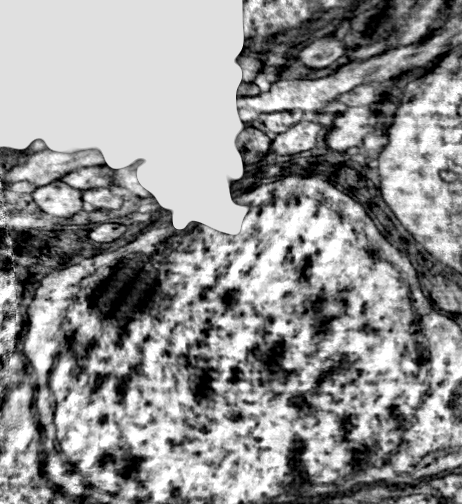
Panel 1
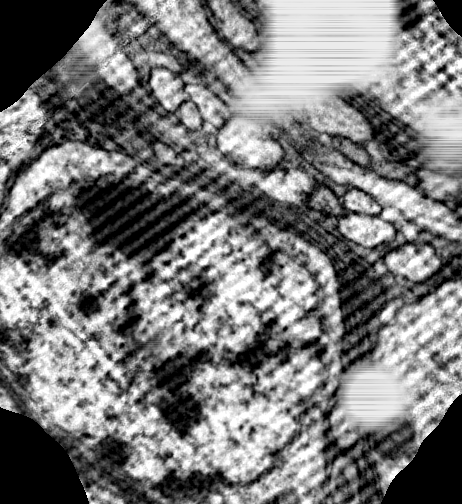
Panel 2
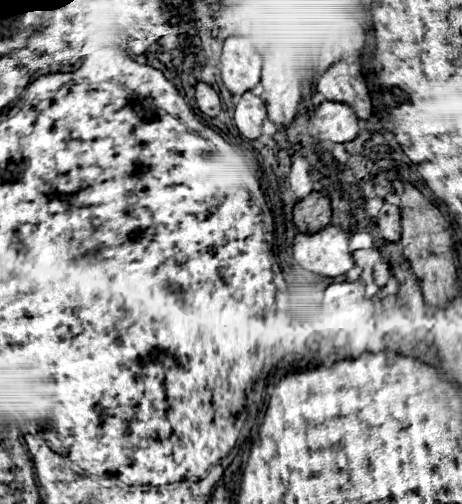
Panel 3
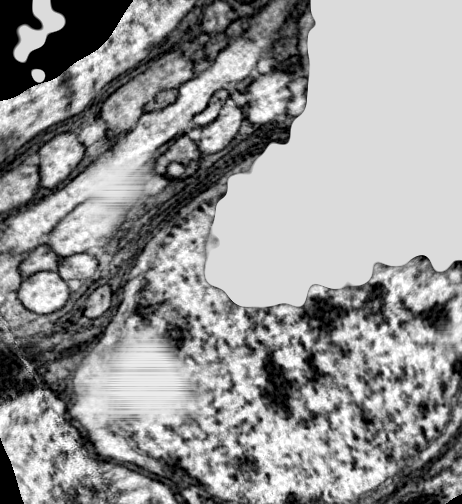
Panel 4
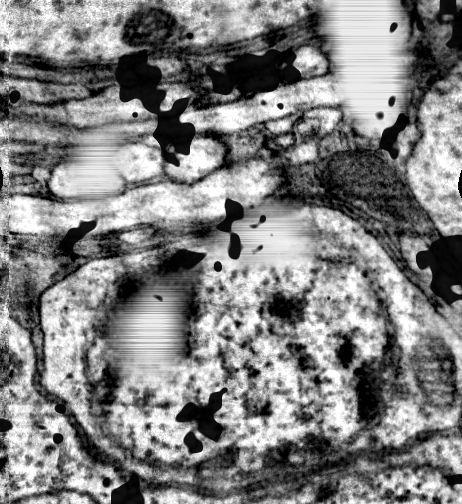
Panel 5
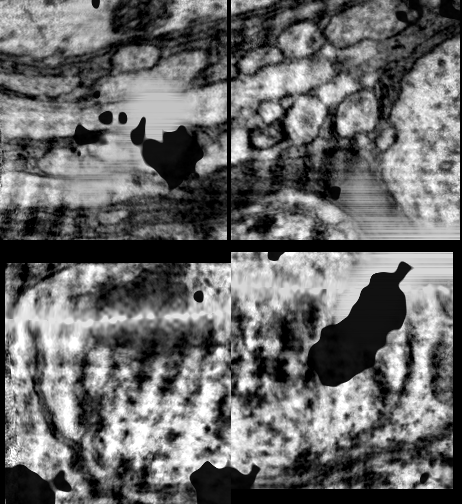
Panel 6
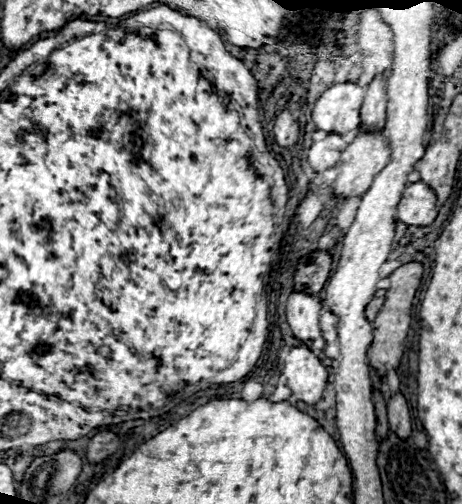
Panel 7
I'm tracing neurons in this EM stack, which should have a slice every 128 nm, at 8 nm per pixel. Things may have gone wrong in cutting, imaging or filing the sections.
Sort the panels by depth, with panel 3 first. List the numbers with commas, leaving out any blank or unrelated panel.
3, 7, 4, 1, 2, 6, 5

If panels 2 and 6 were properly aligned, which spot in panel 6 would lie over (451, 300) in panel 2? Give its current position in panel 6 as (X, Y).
(401, 118)

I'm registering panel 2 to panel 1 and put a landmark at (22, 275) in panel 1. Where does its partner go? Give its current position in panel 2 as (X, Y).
(59, 120)

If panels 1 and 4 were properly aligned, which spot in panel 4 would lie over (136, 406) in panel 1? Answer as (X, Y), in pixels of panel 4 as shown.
(233, 419)

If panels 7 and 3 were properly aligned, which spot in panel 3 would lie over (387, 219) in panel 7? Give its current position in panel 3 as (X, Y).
(334, 148)

